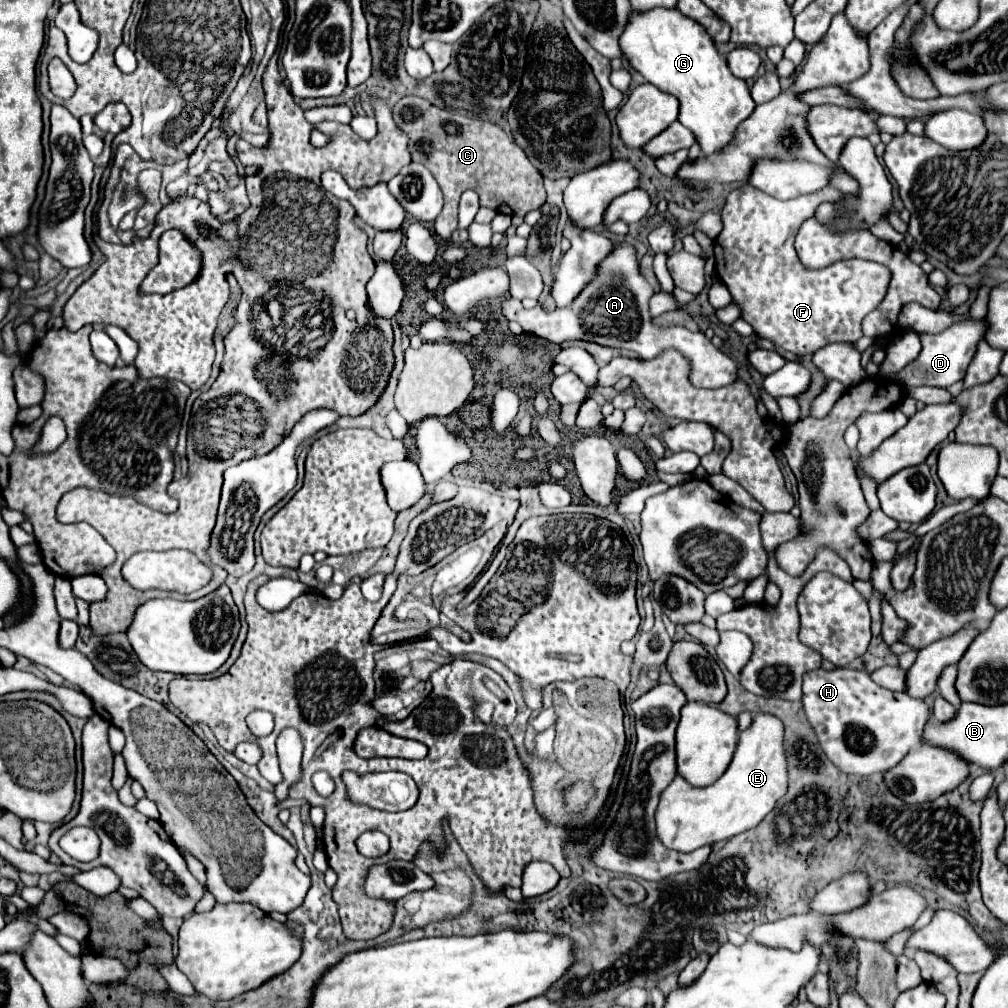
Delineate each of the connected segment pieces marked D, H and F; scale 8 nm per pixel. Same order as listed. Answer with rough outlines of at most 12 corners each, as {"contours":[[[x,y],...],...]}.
{"contours":[[[983,320],[919,334],[921,352],[893,380],[949,388],[965,376]],[[853,668],[803,676],[803,710],[845,774],[893,768],[929,708]],[[729,194],[715,270],[755,334],[797,356],[855,342],[891,280],[801,266],[823,200]]]}

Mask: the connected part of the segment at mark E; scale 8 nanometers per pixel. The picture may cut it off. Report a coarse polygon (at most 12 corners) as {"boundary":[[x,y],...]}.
{"boundary":[[757,712],[717,782],[675,776],[655,818],[691,852],[757,826],[787,792],[783,730]]}

